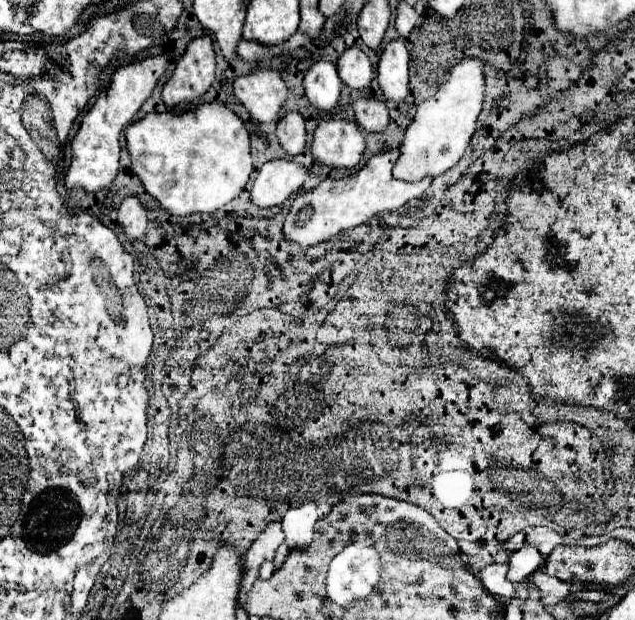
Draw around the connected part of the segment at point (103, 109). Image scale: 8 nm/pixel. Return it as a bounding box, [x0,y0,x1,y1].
[66,56,168,194]

